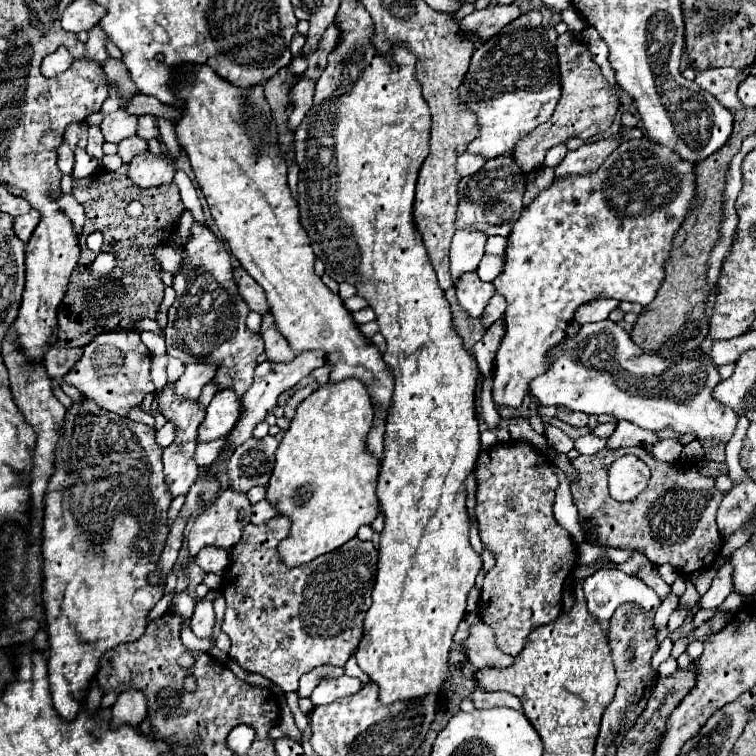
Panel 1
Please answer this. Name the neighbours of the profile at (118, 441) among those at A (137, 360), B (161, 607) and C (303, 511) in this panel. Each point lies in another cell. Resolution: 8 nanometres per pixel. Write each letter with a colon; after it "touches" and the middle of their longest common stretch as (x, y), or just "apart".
A: touches (104, 407)
B: touches (152, 608)
C: apart

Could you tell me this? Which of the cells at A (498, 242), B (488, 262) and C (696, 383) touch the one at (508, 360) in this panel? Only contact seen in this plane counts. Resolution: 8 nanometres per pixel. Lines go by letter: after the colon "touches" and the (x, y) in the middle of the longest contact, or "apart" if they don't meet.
A: touches (505, 246)
B: touches (501, 272)
C: touches (550, 367)

